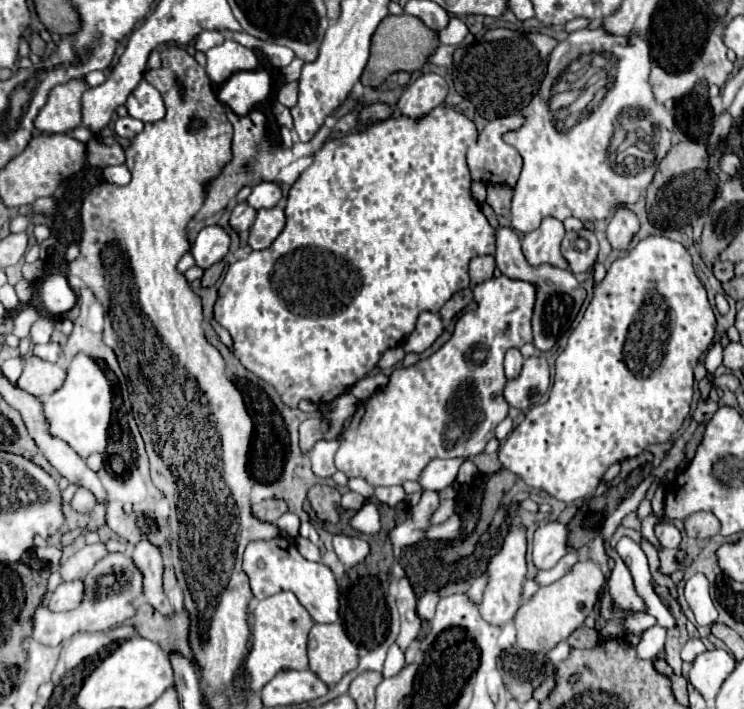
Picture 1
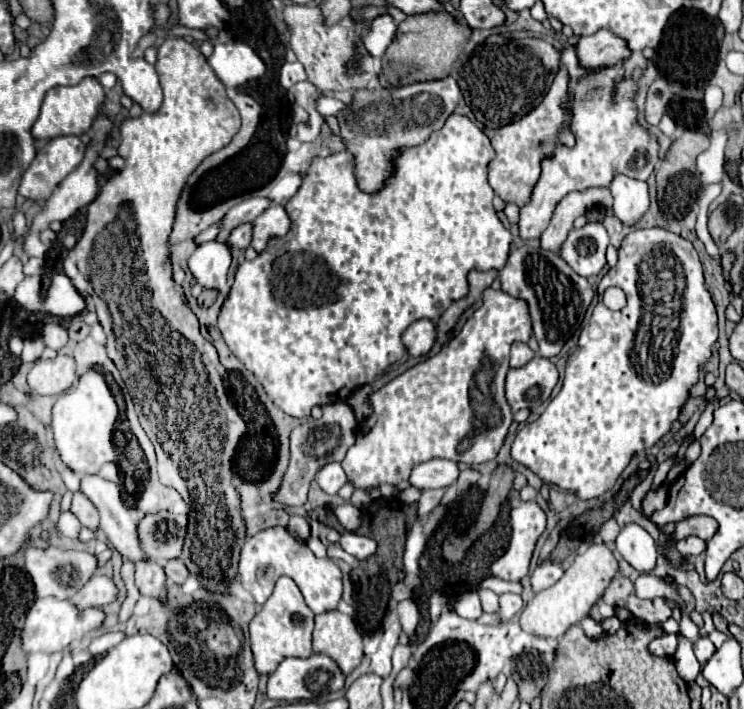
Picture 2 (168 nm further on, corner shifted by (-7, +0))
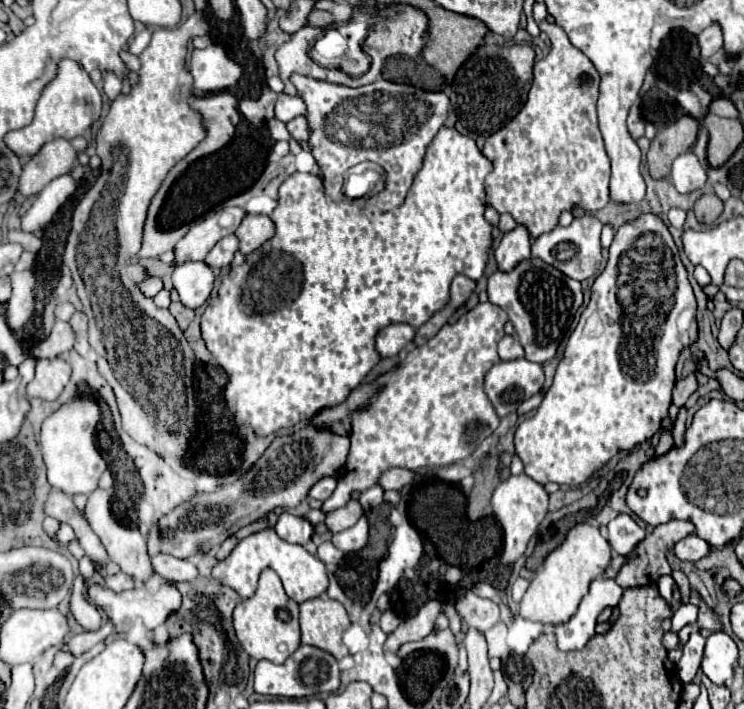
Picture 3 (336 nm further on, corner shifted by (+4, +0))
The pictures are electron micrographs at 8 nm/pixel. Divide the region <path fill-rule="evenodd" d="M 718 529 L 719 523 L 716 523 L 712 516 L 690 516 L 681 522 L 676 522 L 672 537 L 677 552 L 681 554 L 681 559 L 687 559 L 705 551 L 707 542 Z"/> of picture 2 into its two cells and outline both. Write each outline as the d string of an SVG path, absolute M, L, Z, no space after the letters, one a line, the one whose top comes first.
M690 516L685 520L681 520L681 522L676 522L672 537L674 541L679 541L687 536L697 536L708 542L718 529L719 523L716 523L712 516Z
M687 536L682 538L682 540L674 541L674 546L677 552L681 554L681 559L687 559L688 557L701 554L703 550L705 551L707 542L697 536Z

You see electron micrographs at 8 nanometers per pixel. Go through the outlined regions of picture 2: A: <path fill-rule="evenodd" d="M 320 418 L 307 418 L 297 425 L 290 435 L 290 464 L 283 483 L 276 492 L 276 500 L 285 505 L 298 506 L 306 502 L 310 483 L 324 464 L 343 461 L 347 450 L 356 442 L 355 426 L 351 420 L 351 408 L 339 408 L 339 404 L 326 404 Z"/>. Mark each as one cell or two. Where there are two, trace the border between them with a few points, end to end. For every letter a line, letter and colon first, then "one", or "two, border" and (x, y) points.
A: one

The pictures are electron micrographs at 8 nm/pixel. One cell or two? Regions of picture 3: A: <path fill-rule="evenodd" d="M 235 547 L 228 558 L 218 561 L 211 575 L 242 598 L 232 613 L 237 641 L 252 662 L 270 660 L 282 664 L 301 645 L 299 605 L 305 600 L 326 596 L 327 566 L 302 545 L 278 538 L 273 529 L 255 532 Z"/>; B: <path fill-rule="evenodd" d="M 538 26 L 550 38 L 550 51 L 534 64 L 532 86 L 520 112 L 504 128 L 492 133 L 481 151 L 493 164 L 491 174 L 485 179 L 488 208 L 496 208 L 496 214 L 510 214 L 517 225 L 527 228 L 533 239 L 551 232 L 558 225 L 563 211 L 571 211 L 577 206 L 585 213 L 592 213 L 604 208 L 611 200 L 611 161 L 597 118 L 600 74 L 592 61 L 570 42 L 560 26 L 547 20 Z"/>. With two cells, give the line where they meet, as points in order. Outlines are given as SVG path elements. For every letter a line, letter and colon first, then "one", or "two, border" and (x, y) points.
A: two, border (242, 600), (255, 590), (259, 575), (268, 567), (278, 576), (284, 591), (299, 604)
B: one

